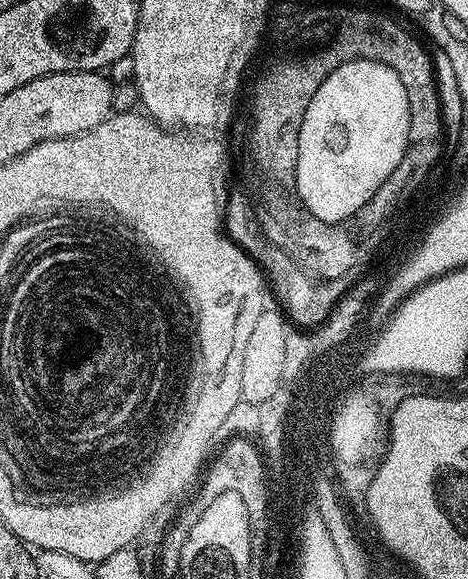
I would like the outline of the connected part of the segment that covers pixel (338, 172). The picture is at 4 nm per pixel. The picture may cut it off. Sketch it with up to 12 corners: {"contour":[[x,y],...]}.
{"contour":[[331,74],[299,142],[317,220],[354,219],[411,141],[401,76]]}

